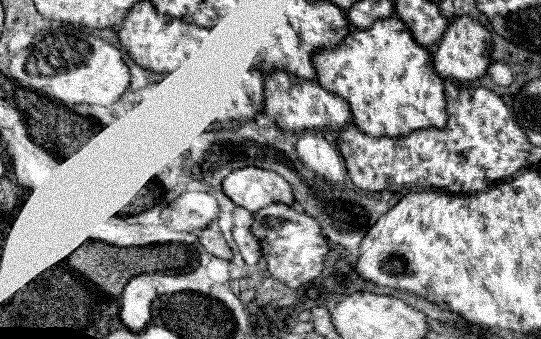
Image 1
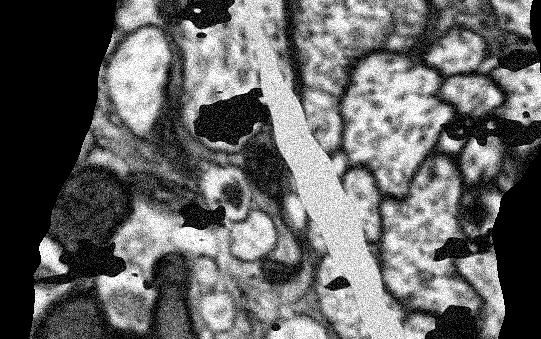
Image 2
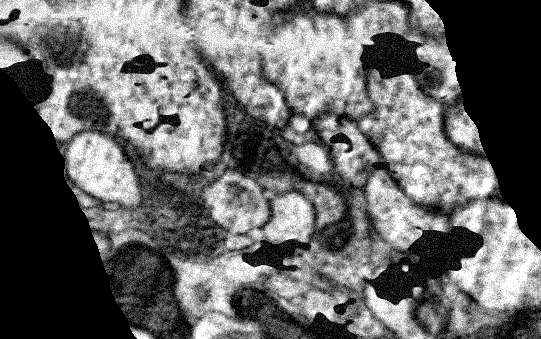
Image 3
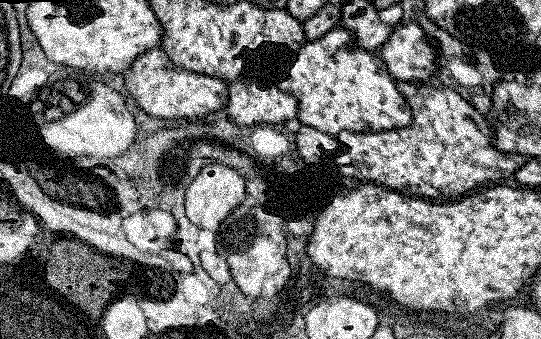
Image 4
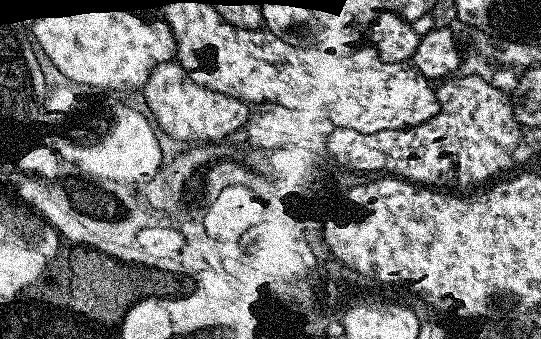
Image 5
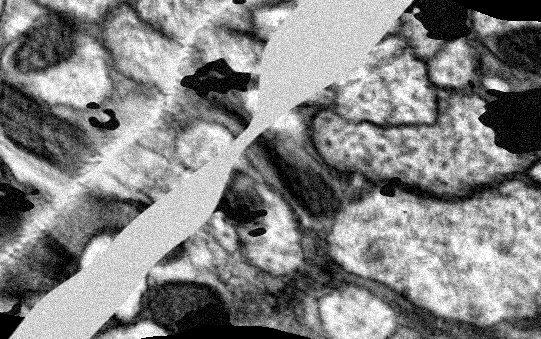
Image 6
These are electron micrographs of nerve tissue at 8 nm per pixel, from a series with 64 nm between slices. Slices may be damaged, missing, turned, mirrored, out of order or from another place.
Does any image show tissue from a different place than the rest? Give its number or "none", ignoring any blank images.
none

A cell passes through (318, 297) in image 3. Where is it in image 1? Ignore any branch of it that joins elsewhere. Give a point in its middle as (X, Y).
(192, 212)

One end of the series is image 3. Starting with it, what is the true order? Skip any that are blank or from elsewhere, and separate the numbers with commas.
3, 2, 5, 4, 6, 1

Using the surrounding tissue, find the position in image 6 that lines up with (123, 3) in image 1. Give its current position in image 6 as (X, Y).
(113, 2)

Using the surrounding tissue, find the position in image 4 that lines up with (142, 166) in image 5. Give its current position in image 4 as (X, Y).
(108, 139)

